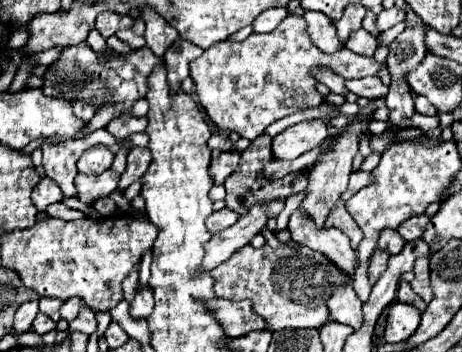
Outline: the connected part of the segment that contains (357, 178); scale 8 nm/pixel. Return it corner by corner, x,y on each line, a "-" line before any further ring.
356,171
356,173
352,173
350,175
350,183
348,183
348,189
344,191
344,195
342,195
342,199
344,201
348,201
360,187
364,187
364,185
370,185
372,183
372,173
370,171

